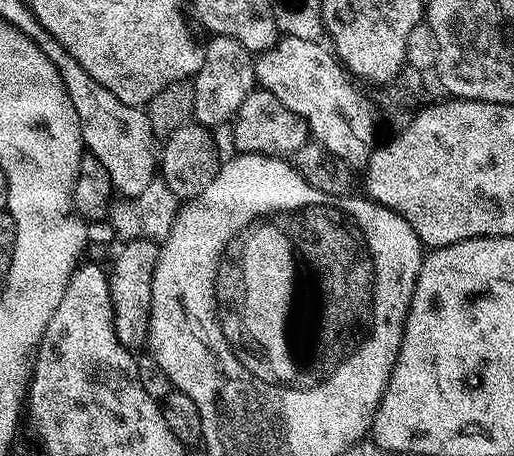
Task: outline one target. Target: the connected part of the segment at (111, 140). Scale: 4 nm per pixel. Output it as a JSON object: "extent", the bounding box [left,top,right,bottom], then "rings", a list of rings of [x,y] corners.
{"extent":[19,21,156,199],"rings":[[[37,21],[31,28],[21,23],[19,28],[26,37],[32,38],[40,48],[43,59],[54,66],[64,82],[69,101],[76,109],[77,120],[81,126],[83,147],[97,158],[108,172],[115,191],[124,198],[133,199],[142,195],[148,185],[156,178],[156,137],[151,130],[145,109],[137,105],[124,103],[107,87],[100,85],[66,50],[52,34]]]}

